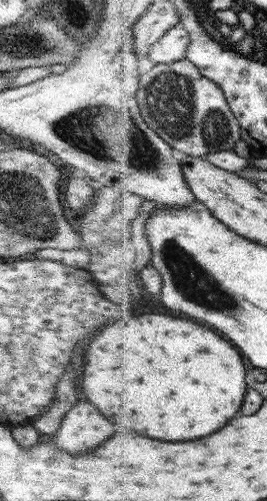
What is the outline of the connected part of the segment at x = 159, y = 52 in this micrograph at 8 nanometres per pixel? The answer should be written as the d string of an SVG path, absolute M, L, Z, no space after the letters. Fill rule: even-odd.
M181 23L175 26L161 41L158 41L152 47L149 51L150 64L177 63L188 57L191 44L191 32Z

